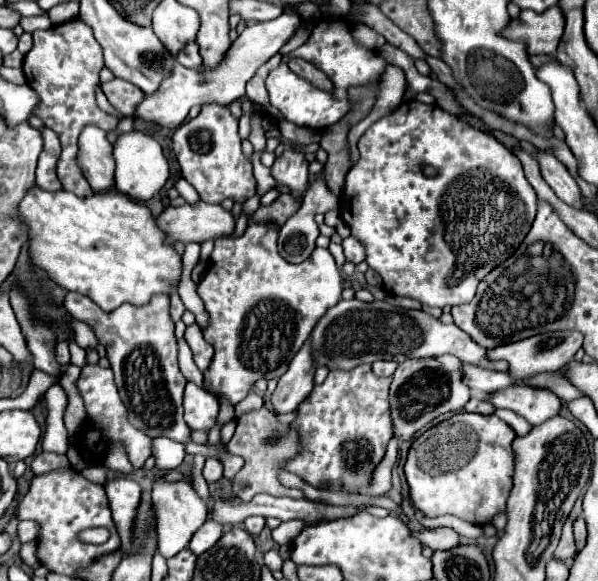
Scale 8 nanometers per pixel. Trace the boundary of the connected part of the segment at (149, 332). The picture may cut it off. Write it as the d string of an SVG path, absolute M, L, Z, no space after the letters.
M68 293L64 297L66 311L86 321L94 327L96 337L106 347L106 357L110 359L110 367L116 377L116 387L120 393L122 403L128 409L128 421L144 431L148 437L168 437L178 443L184 443L188 455L202 455L202 457L214 457L224 465L224 477L232 479L242 465L244 459L230 453L220 453L214 447L198 445L190 441L190 427L184 423L184 409L182 409L182 395L186 377L178 369L178 347L174 337L174 321L170 319L170 299L166 295L152 297L146 305L120 305L118 309L106 313L98 309L94 301L90 301L86 295L80 293Z

